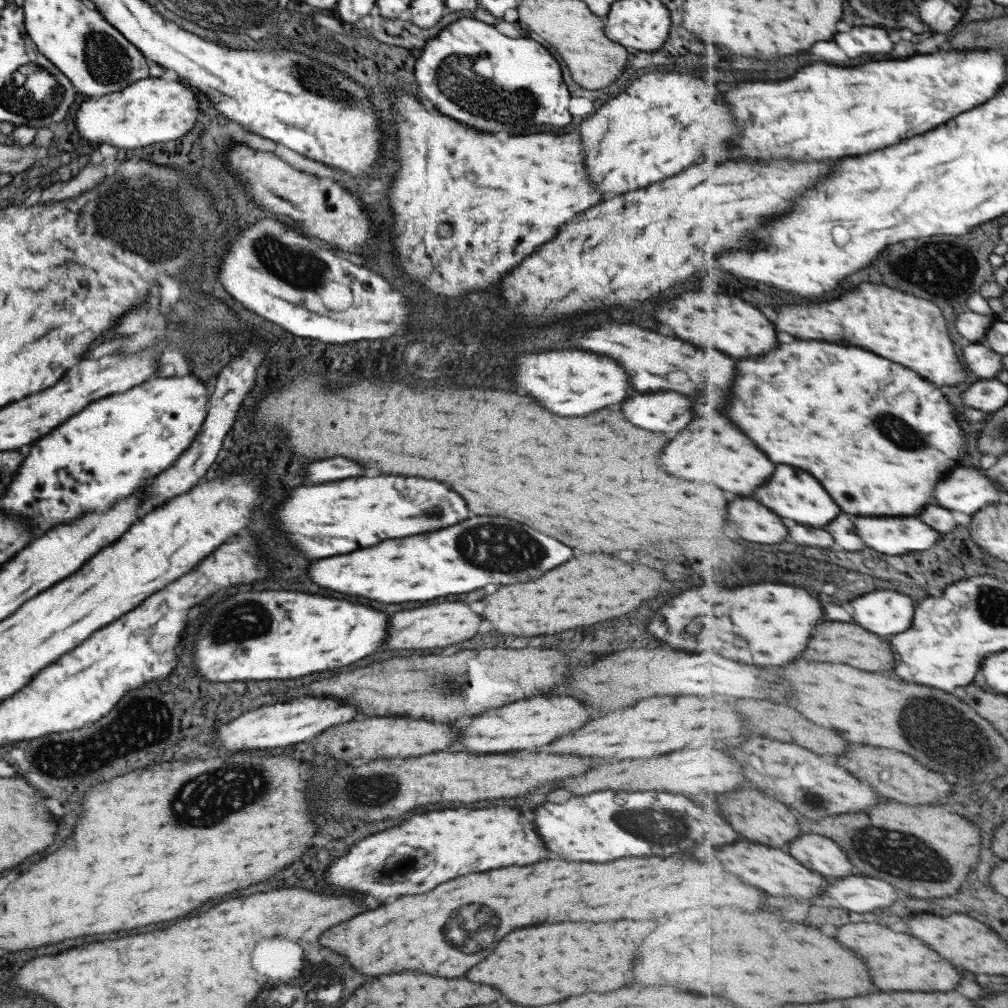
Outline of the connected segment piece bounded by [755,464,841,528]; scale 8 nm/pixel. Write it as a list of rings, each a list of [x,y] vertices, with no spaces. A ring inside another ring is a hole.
[[[777,464],[773,480],[769,480],[769,484],[765,484],[765,488],[761,488],[761,492],[757,492],[755,498],[781,518],[791,518],[795,522],[814,527],[825,528],[829,526],[831,520],[841,515],[841,508],[835,504],[835,500],[827,494],[823,484],[815,476],[811,476],[805,470],[793,468],[789,464]]]

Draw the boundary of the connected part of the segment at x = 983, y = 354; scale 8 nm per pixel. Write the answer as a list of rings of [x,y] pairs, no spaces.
[[[984,342],[967,343],[962,352],[969,372],[981,379],[995,379],[1005,369],[1005,356],[997,354]]]

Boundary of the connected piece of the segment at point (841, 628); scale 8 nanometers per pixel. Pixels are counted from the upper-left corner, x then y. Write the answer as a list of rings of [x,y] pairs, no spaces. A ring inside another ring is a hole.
[[[825,622],[821,628],[817,628],[817,636],[813,636],[813,644],[809,644],[809,652],[805,652],[807,660],[817,662],[843,662],[853,664],[855,668],[879,672],[879,670],[891,670],[895,664],[893,650],[889,642],[883,642],[879,636],[867,632],[861,626],[849,624],[849,622]]]

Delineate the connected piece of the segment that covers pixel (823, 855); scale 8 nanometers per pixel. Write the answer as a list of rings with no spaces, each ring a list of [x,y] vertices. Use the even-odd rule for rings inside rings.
[[[803,834],[791,844],[789,852],[793,852],[793,856],[801,860],[801,864],[825,876],[846,877],[853,872],[853,864],[843,848],[825,836]]]

